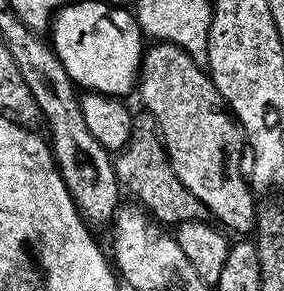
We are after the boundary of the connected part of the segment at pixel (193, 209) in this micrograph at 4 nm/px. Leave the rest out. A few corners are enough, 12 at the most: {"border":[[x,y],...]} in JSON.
{"border":[[133,117],[118,181],[158,225],[204,220],[155,118]]}

